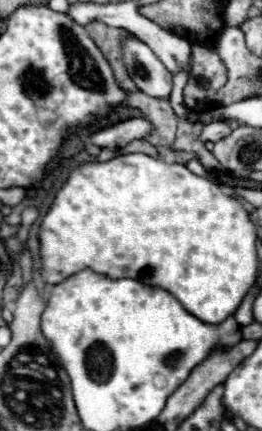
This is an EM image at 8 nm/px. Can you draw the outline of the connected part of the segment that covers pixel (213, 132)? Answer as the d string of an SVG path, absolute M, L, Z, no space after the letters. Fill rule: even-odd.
M219 121L219 123L209 123L209 125L203 125L203 131L199 135L201 141L219 141L223 137L227 137L231 133L231 129L227 127L225 121Z

